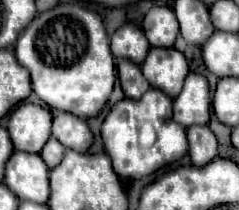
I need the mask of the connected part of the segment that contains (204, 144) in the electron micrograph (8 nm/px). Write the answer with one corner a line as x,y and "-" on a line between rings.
190,126
188,130
190,142
190,160
194,166
206,166
216,158
216,136
208,126

